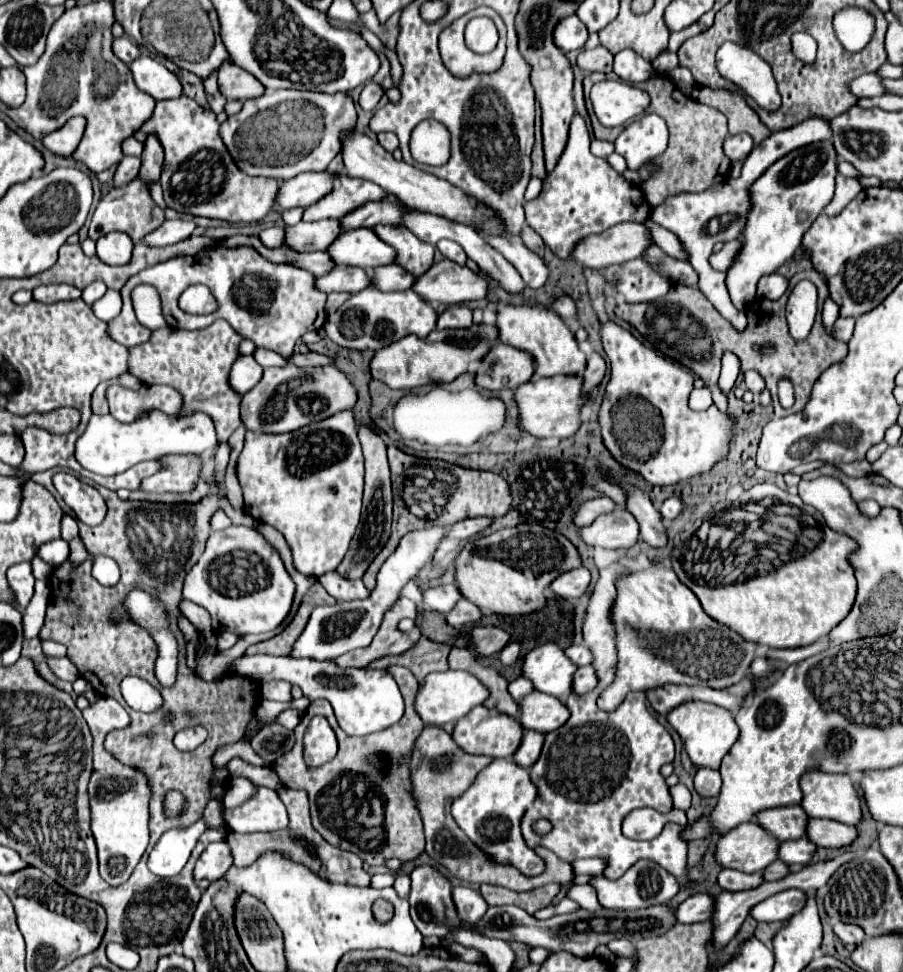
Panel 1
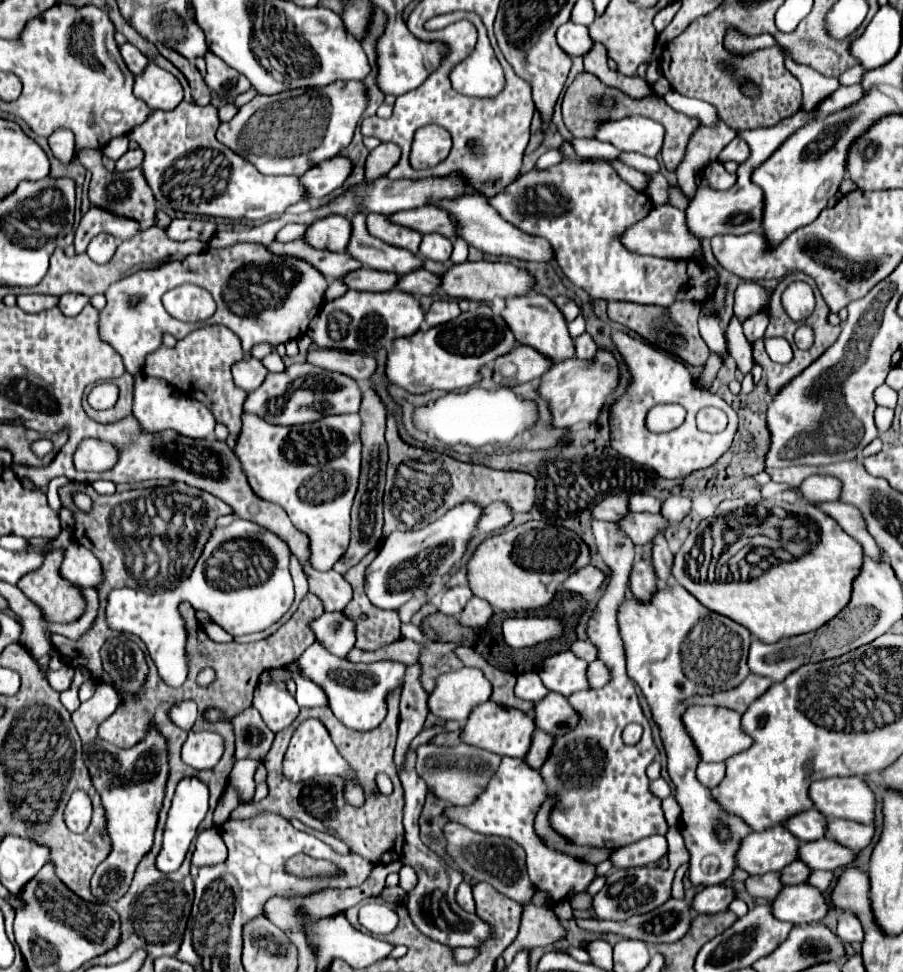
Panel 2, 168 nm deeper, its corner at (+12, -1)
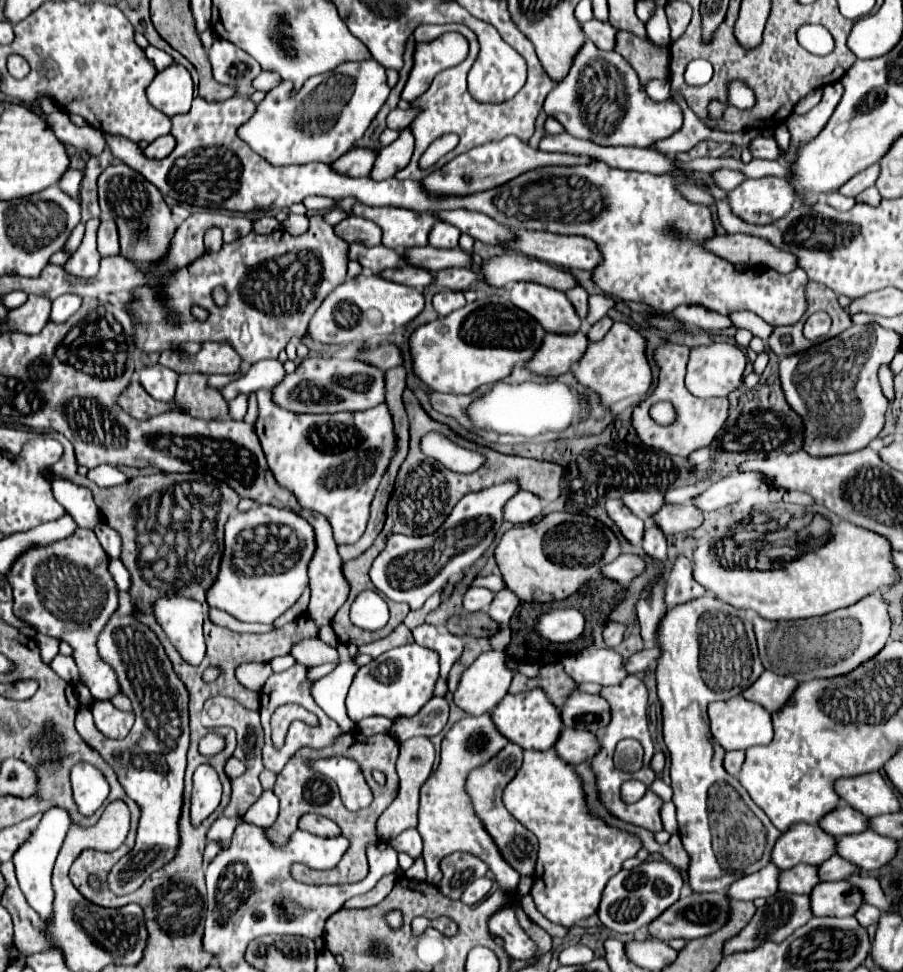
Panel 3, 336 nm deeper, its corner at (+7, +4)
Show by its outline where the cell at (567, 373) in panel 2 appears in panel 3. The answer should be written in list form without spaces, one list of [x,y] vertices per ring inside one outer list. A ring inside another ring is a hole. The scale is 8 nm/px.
[[[615,323],[599,343],[591,343],[571,371],[577,383],[599,395],[603,407],[611,407],[629,395],[645,395],[651,387],[651,367],[645,359],[645,339],[625,323]]]

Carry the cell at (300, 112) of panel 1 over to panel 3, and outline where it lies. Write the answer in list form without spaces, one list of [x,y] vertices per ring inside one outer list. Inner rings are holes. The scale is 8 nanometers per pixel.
[[[369,59],[365,63],[343,63],[337,71],[329,71],[329,75],[307,79],[295,95],[291,91],[293,83],[279,83],[257,103],[251,119],[237,129],[237,135],[255,153],[275,167],[307,165],[313,161],[333,163],[333,159],[347,153],[363,137],[391,89],[383,65]]]

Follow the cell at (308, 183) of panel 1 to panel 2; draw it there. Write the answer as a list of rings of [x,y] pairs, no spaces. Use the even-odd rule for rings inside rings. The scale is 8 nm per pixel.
[[[334,156],[310,168],[300,180],[306,188],[308,198],[322,198],[340,188],[352,174],[354,164],[346,156]]]

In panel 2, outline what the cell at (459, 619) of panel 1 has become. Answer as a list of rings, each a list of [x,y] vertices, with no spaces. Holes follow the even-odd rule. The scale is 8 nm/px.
[[[474,596],[468,602],[468,606],[464,608],[464,612],[462,612],[462,616],[458,620],[460,620],[460,624],[470,626],[470,628],[484,628],[484,626],[488,626],[488,622],[490,622],[492,616],[494,616],[492,606],[486,600],[480,600],[480,598]]]

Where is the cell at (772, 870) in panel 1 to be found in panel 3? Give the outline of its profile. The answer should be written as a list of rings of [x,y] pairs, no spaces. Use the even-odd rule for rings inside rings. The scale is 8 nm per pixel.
[[[833,855],[819,865],[819,879],[821,881],[841,881],[847,875],[851,875],[853,871],[857,871],[857,867],[853,867],[851,863],[845,863],[841,857]]]

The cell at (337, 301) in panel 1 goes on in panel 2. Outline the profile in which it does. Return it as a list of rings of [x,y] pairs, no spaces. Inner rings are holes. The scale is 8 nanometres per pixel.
[[[334,280],[334,282],[328,286],[328,290],[326,290],[326,300],[332,302],[332,300],[340,298],[342,294],[346,294],[346,290],[348,290],[348,286],[346,286],[342,280]]]

